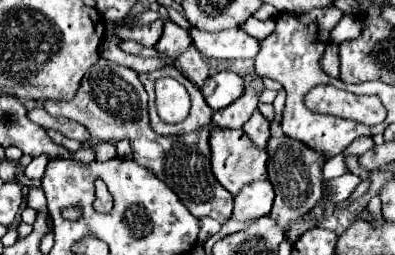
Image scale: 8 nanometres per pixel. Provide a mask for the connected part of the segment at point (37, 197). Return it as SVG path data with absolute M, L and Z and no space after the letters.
M30 186L26 200L28 200L28 206L34 208L34 210L44 210L46 208L46 198L44 198L44 192L40 190L40 186Z

